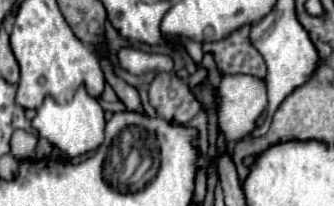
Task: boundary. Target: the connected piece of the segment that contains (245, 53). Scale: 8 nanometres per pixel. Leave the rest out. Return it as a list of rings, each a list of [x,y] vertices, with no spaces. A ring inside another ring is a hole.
[[[242,26],[224,40],[204,44],[204,52],[212,54],[222,74],[252,74],[258,78],[266,76],[266,64],[248,40],[250,26]]]

